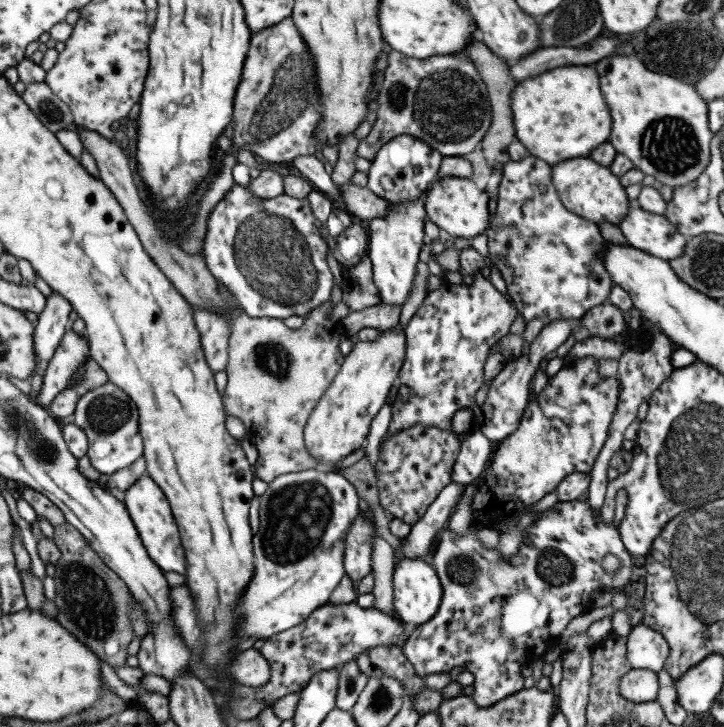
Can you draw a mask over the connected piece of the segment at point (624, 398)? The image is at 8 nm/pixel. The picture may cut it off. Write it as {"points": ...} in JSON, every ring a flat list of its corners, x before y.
{"points":[[648,321,646,324,650,326,650,332,654,334,654,344,652,344,652,348,648,348,648,350,644,350,644,352,638,352,638,350,625,350,623,355,618,359,619,367,616,377,620,382,619,402,617,403,612,422,607,430,609,432,608,438,602,450,598,453,592,470,589,472,591,483,589,484,589,493,586,501,589,502,589,505,594,510,600,510,602,507,606,492,606,484,610,481,607,477,608,469,611,467,609,465,610,459,617,450,623,448,624,432,636,418,638,406,640,406,642,402,650,402,654,390,658,390,658,388,666,382,670,374,673,373,673,370,676,369,672,366,672,363,670,363,670,357,678,346,673,343,673,340,670,340,666,335,662,334,662,331,660,331,654,323]]}

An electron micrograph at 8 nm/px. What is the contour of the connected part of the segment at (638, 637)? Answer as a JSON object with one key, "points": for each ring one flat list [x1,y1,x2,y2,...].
{"points":[[644,623,633,627,627,636,627,659,632,669,653,670,656,674,664,669,664,663,669,653,667,640,655,630]]}

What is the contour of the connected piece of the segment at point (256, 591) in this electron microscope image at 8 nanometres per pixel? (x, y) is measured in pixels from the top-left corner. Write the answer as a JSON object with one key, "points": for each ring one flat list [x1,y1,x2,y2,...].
{"points":[[320,469,304,470,302,472,293,472,288,474,281,474,273,481,269,482,268,488,264,491,262,496,259,496,259,530,253,536,253,553,255,573,249,586,246,587,246,592,241,598,241,602,234,606,239,618,235,625,239,630,239,640,241,638,268,638,274,636,279,632,288,630,289,628,302,624,317,608,329,602,332,591,338,586,338,583,346,576,345,566,343,565,345,538,348,534,353,520,358,516,362,508,362,499,358,496,354,485,338,471,322,471]]}

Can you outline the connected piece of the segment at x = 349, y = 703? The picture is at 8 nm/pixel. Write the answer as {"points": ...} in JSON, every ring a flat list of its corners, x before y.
{"points":[[355,660,337,666,336,670,339,672,339,687,335,698,335,707,350,711,356,704,362,689,367,685,369,677,360,672]]}

